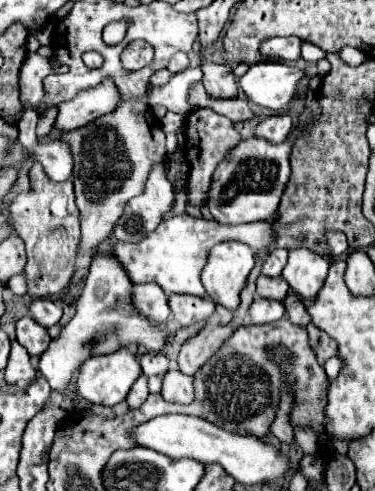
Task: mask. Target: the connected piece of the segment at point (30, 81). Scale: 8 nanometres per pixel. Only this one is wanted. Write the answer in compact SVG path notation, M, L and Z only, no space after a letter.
M36 52L30 54L22 66L19 74L20 101L23 111L29 102L36 111L38 104L44 97L42 90L42 80L44 76L48 76L50 72L56 72L50 68L50 62L42 56L38 56Z

